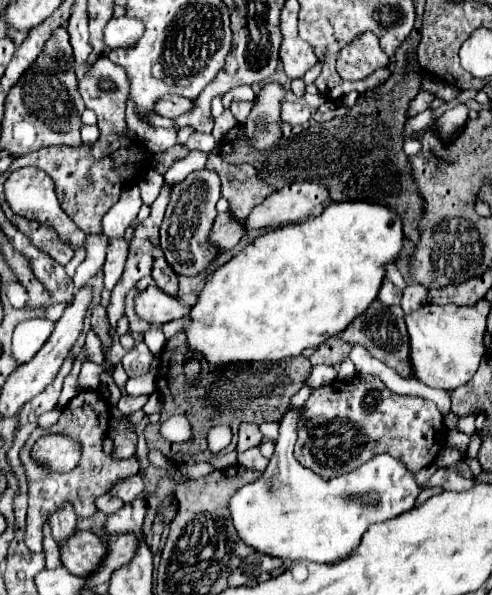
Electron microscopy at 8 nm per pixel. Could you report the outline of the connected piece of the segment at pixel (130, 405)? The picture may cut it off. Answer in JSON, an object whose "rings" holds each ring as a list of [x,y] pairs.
{"rings":[[[122,396],[122,400],[118,402],[118,410],[128,416],[128,414],[132,414],[132,412],[136,412],[136,410],[142,410],[146,402],[148,402],[148,396],[136,396],[136,398],[132,398],[132,396]]]}

